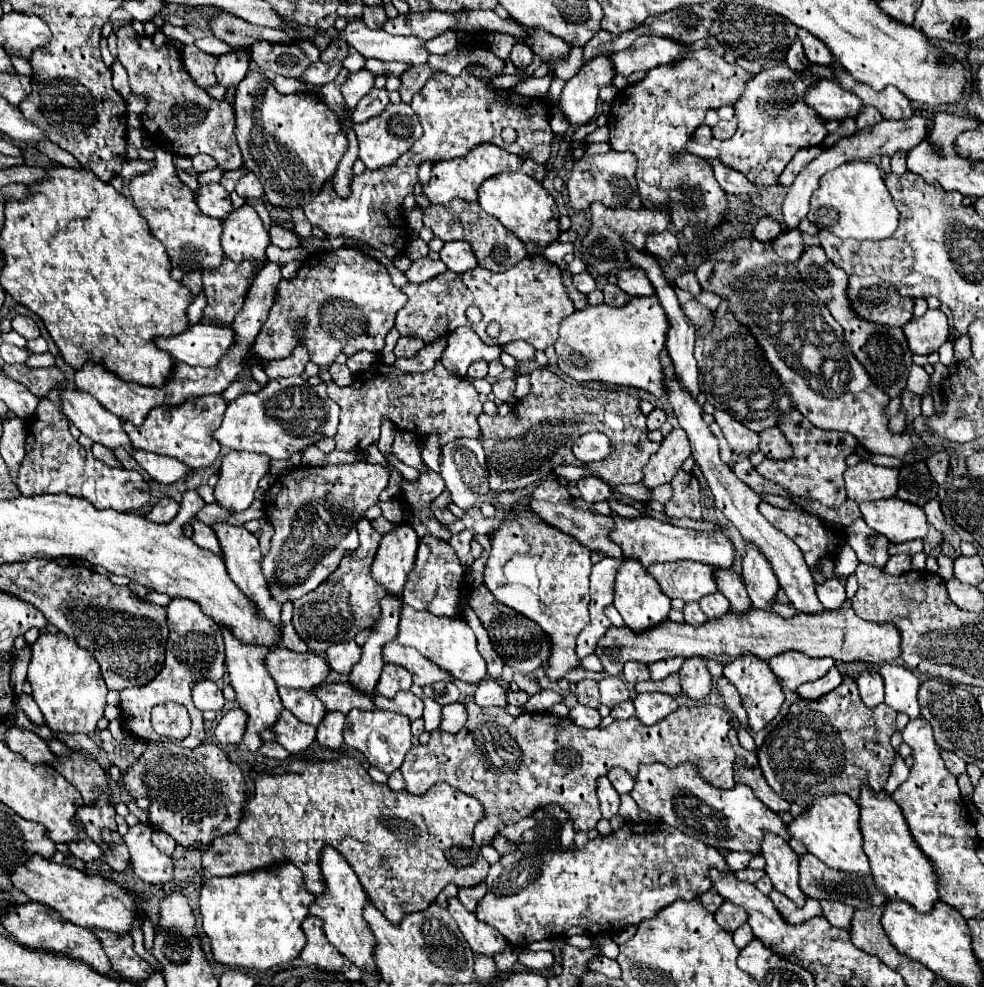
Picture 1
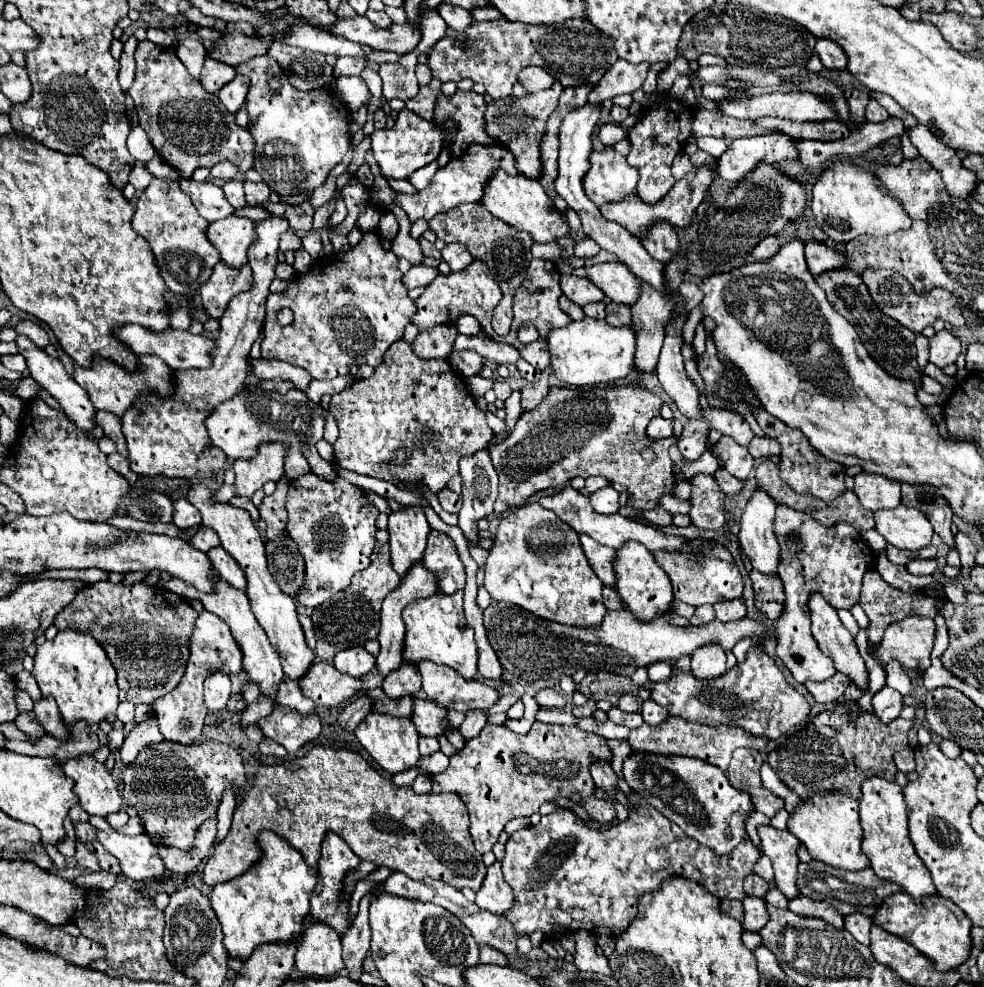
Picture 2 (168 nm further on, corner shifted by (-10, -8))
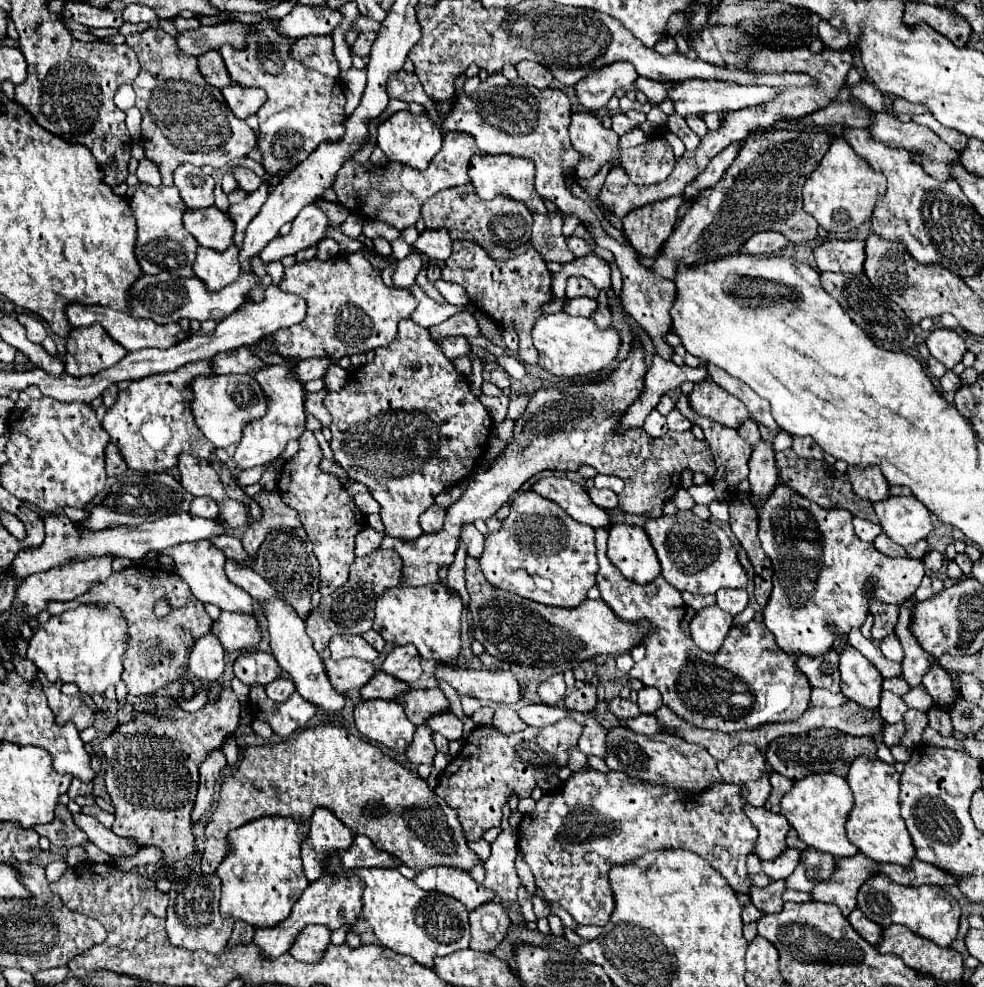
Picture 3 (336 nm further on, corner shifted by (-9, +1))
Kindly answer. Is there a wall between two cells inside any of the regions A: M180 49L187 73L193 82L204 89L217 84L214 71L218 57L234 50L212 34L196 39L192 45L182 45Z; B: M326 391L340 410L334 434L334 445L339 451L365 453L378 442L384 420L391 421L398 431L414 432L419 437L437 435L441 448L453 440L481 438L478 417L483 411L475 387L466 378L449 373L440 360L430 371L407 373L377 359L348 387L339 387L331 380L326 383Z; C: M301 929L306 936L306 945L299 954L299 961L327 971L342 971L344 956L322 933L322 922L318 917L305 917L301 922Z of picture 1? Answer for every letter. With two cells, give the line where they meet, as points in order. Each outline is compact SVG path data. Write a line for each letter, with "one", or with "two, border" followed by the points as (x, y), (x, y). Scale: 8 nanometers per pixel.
A: two, border (194, 43), (200, 50), (213, 54), (217, 58)
B: one
C: one

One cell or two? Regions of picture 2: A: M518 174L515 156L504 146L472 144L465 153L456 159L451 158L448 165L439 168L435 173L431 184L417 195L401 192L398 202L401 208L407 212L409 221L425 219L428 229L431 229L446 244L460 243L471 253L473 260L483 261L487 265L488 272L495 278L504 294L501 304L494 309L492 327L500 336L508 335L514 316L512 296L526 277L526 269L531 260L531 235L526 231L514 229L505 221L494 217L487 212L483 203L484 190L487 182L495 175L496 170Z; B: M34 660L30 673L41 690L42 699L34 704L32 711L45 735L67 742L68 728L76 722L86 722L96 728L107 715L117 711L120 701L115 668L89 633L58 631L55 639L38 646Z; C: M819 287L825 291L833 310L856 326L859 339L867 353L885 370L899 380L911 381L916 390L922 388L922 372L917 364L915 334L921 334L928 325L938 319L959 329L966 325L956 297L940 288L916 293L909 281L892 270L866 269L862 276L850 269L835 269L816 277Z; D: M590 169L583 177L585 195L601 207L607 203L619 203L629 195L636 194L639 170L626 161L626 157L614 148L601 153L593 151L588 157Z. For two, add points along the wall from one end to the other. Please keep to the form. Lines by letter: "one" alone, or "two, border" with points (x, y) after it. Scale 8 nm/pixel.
A: two, border (479, 202), (459, 204), (445, 212), (434, 214), (427, 221)
B: two, border (42, 698), (51, 697), (56, 702), (61, 720), (67, 728)
C: two, border (862, 276), (861, 280), (874, 304), (887, 316), (910, 328), (914, 334)
D: one

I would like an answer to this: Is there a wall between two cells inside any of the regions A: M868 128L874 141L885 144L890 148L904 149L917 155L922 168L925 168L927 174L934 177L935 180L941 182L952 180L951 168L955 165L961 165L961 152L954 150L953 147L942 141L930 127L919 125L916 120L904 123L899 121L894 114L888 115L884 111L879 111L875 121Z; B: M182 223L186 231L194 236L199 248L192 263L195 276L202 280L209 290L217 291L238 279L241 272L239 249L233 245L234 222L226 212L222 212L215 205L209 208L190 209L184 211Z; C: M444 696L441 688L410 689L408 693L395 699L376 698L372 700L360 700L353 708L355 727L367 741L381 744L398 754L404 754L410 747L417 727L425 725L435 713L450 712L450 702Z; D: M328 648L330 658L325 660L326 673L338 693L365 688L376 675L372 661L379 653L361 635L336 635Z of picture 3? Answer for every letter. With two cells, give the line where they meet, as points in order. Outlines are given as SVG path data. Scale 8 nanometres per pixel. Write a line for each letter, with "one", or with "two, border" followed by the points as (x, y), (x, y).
A: one
B: two, border (233, 245), (228, 246), (222, 251), (215, 250), (212, 247), (199, 247)
C: two, border (395, 698), (403, 707), (405, 716), (416, 727)
D: two, border (329, 658), (336, 660), (353, 656), (371, 662)

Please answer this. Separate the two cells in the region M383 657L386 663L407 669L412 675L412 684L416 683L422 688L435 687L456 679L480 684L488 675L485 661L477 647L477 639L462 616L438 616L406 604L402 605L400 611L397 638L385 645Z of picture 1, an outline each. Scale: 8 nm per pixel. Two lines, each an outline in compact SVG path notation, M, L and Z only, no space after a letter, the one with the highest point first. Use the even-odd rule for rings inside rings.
M404 604L400 611L396 641L400 645L417 649L423 657L448 670L457 680L480 684L488 675L485 661L477 647L477 639L462 616L438 616Z
M396 640L389 642L383 649L385 662L392 665L400 665L407 669L412 675L412 684L416 683L419 687L435 687L439 683L453 682L456 678L448 670L433 664L432 661L423 657L417 649L403 646Z

